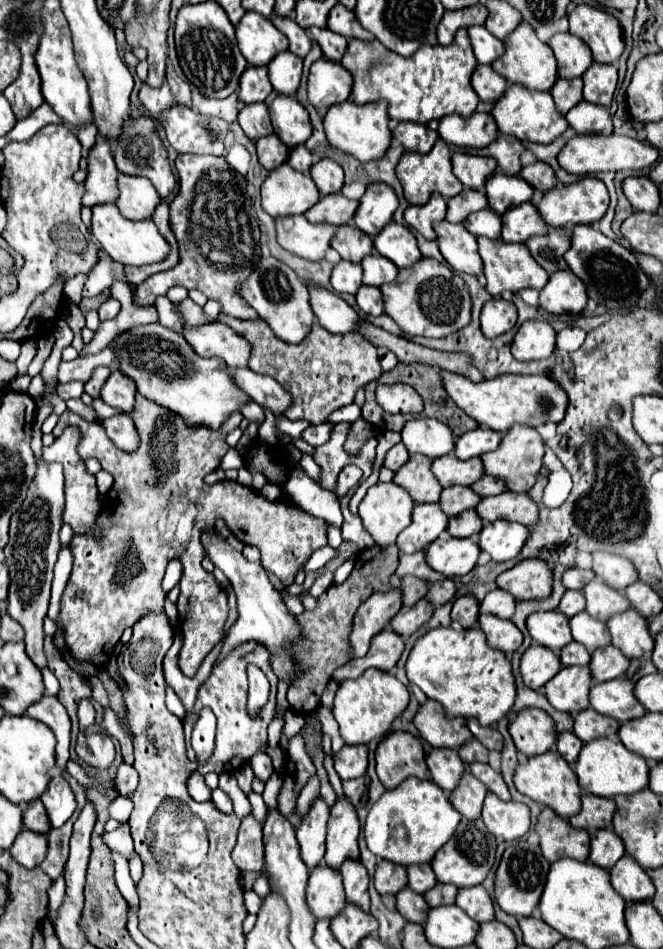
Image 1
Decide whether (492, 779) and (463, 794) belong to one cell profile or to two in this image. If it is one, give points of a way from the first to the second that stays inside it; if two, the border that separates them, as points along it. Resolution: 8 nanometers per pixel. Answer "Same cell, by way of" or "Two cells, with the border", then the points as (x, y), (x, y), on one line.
Two cells, with the border (468, 767), (469, 770), (472, 772), (472, 775), (476, 779), (479, 779), (484, 785), (486, 785), (489, 792)

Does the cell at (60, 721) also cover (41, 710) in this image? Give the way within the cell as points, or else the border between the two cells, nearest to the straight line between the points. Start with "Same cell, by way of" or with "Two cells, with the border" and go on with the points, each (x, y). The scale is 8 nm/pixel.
Same cell, by way of (57, 724)

